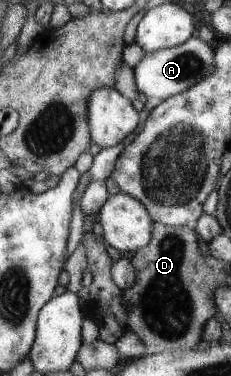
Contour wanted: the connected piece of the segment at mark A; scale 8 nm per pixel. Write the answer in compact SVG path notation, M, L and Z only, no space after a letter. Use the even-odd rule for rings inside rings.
M191 37L179 46L145 54L145 57L133 67L133 77L137 90L144 96L165 100L195 86L195 83L199 83L213 71L214 50L207 43Z

